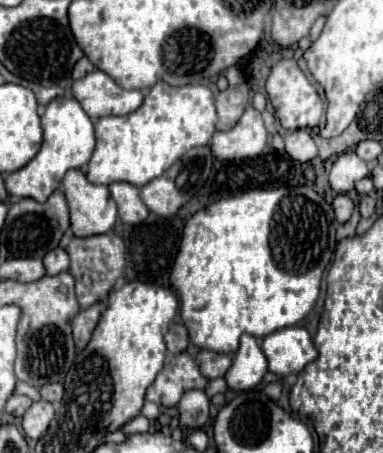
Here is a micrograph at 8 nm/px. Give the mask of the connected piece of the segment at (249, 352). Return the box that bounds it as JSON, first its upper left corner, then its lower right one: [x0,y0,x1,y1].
[224,334,268,392]

